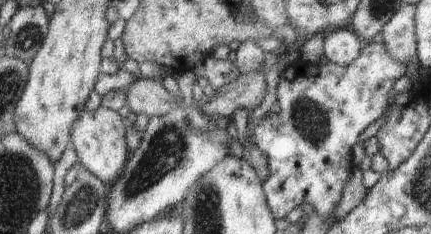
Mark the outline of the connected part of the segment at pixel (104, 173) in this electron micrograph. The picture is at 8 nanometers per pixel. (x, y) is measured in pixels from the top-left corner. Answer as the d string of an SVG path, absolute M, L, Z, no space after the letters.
M101 104L95 111L83 109L81 115L75 119L71 127L69 147L73 147L78 155L78 164L82 165L89 173L93 173L99 181L111 185L127 163L129 151L125 131L124 120L116 111Z

